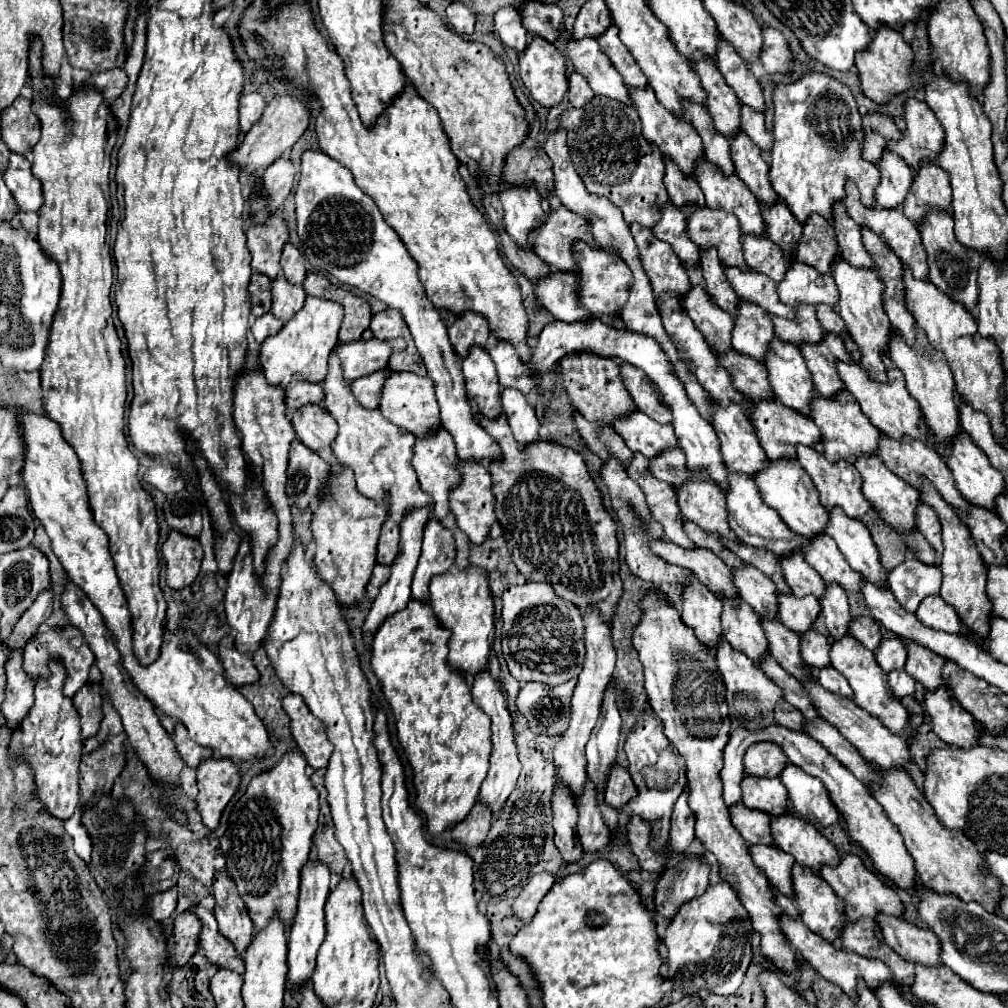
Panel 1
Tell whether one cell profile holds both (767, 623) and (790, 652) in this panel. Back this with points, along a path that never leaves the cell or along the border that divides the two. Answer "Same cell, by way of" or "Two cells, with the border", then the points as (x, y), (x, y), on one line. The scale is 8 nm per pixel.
Same cell, by way of (786, 651)

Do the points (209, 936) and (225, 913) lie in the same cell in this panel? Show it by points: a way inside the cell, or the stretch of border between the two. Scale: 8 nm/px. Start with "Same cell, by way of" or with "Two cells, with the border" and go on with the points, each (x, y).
Two cells, with the border (213, 911), (218, 923), (220, 934), (222, 934), (224, 938), (227, 938), (234, 945), (237, 957), (243, 957)

